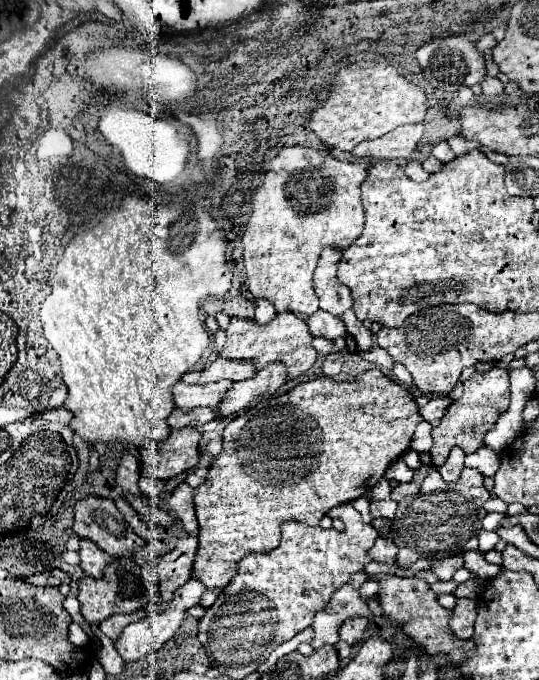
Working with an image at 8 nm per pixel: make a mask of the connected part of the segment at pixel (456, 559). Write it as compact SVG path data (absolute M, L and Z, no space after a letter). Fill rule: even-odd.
M452 556L444 560L432 560L432 572L438 574L438 580L452 580L454 572L462 568L462 556Z

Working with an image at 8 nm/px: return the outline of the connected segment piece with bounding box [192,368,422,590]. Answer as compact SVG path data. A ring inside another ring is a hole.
M378 368L362 372L352 382L336 382L336 380L330 380L330 378L318 378L318 380L302 382L302 384L298 384L296 388L292 388L290 392L286 392L282 396L272 396L272 398L260 400L256 406L252 406L252 410L244 410L244 414L240 414L240 418L232 418L224 428L222 452L210 464L206 480L198 488L194 488L194 508L196 508L196 518L198 518L200 532L198 532L198 552L196 552L196 558L194 558L194 564L192 564L192 576L196 580L200 580L208 590L212 590L212 588L224 590L228 586L228 582L232 580L232 576L236 574L238 562L246 554L250 554L250 552L272 552L274 548L278 548L280 536L282 536L280 526L284 522L296 520L296 522L302 522L306 526L318 526L322 516L326 516L330 508L334 508L338 504L344 504L344 502L352 502L352 500L360 498L362 492L364 494L370 492L378 484L378 480L384 476L388 466L394 460L398 460L406 454L406 450L410 448L410 442L412 442L412 434L414 434L414 430L420 422L422 422L422 418L420 418L420 412L418 412L412 390L392 382Z

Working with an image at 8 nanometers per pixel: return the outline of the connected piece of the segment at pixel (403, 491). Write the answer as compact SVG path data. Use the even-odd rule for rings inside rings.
M410 482L410 484L398 484L398 486L392 490L392 498L394 498L396 502L400 502L404 496L416 494L416 490L420 490L420 487L418 484L414 484L414 482Z

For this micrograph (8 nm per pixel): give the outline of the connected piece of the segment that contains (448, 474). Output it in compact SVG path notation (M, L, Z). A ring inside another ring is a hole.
M452 448L446 464L438 468L438 472L446 482L456 482L460 478L460 472L464 470L464 456L466 454L460 448Z

